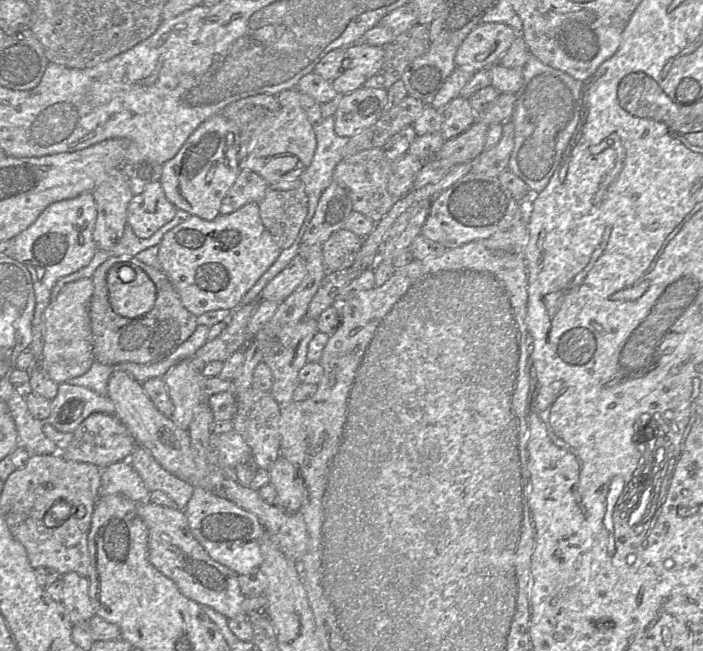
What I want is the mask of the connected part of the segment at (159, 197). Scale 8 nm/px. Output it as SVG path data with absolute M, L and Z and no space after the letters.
M153 182L148 184L142 193L132 197L127 210L127 225L138 237L149 238L159 228L171 221L177 210L176 206L165 196L161 183Z

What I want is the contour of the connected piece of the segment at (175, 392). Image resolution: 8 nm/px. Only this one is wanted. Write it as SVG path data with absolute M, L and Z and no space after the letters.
M186 358L173 365L164 375L174 411L170 417L181 429L188 429L197 407L206 401L202 390L202 370L193 366L193 359Z

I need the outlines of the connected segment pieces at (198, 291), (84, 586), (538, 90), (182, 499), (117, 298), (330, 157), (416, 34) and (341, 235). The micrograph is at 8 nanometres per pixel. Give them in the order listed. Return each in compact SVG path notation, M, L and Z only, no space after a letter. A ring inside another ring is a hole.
M248 203L213 220L190 215L163 236L158 259L183 305L199 316L211 310L238 308L244 295L277 260L281 251L262 223L258 204Z
M76 572L62 576L64 605L71 623L88 623L95 615L95 610L89 596L89 580Z
M531 54L522 72L523 84L516 93L516 104L510 118L514 125L514 147L508 169L522 179L531 190L531 195L534 195L547 187L578 126L583 83L561 70L545 65Z
M139 444L128 461L150 492L162 491L176 502L178 510L183 511L186 508L195 487L165 470L150 452Z
M117 263L107 274L108 297L114 312L136 318L149 312L156 300L156 286L150 277L138 266L131 263ZM128 266L133 271L133 279L124 282L119 277L119 269Z
M335 118L323 119L314 126L316 150L310 166L299 177L305 186L308 197L308 213L301 228L308 228L314 217L322 193L333 182L336 167L341 162L342 150L349 142L348 137L339 137L335 133Z
M416 24L398 35L383 48L383 63L376 75L364 85L365 88L388 90L402 78L405 70L430 46L428 25Z
M340 229L329 237L323 246L323 257L327 271L338 271L350 267L363 244L363 238Z

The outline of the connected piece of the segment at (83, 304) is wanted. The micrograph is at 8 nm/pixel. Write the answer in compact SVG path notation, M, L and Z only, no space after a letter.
M82 278L67 283L45 308L41 365L57 384L83 375L95 361L89 311L92 293L92 278Z

